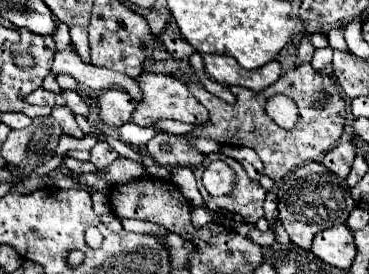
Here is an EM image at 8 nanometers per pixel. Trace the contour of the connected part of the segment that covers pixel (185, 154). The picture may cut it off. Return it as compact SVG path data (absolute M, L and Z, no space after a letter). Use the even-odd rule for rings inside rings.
M309 62L299 64L293 70L289 70L285 76L281 76L277 80L277 84L267 88L261 94L247 92L247 88L231 86L229 90L237 96L237 102L227 104L225 100L207 92L207 88L201 82L197 82L197 84L187 82L189 92L195 98L199 98L205 104L205 108L209 108L209 120L203 122L203 124L197 124L191 132L187 132L183 136L175 136L175 134L169 134L169 132L159 132L157 136L153 136L145 144L143 150L157 164L167 166L167 168L177 168L177 166L199 168L203 158L205 158L205 154L199 152L193 144L193 140L199 138L199 136L211 138L211 140L219 142L221 146L247 146L247 148L253 148L259 154L259 158L265 166L265 174L273 182L281 182L283 176L287 176L295 168L299 168L307 162L313 162L313 160L321 160L337 144L337 140L343 134L343 126L345 126L345 100L343 100L343 94L341 94L341 88L339 88L337 80L333 76L329 76L327 72L315 70ZM271 94L285 94L291 100L295 100L295 104L299 108L299 120L297 120L293 130L277 128L277 124L267 116L265 102ZM163 142L171 144L173 150L169 154L161 152Z

